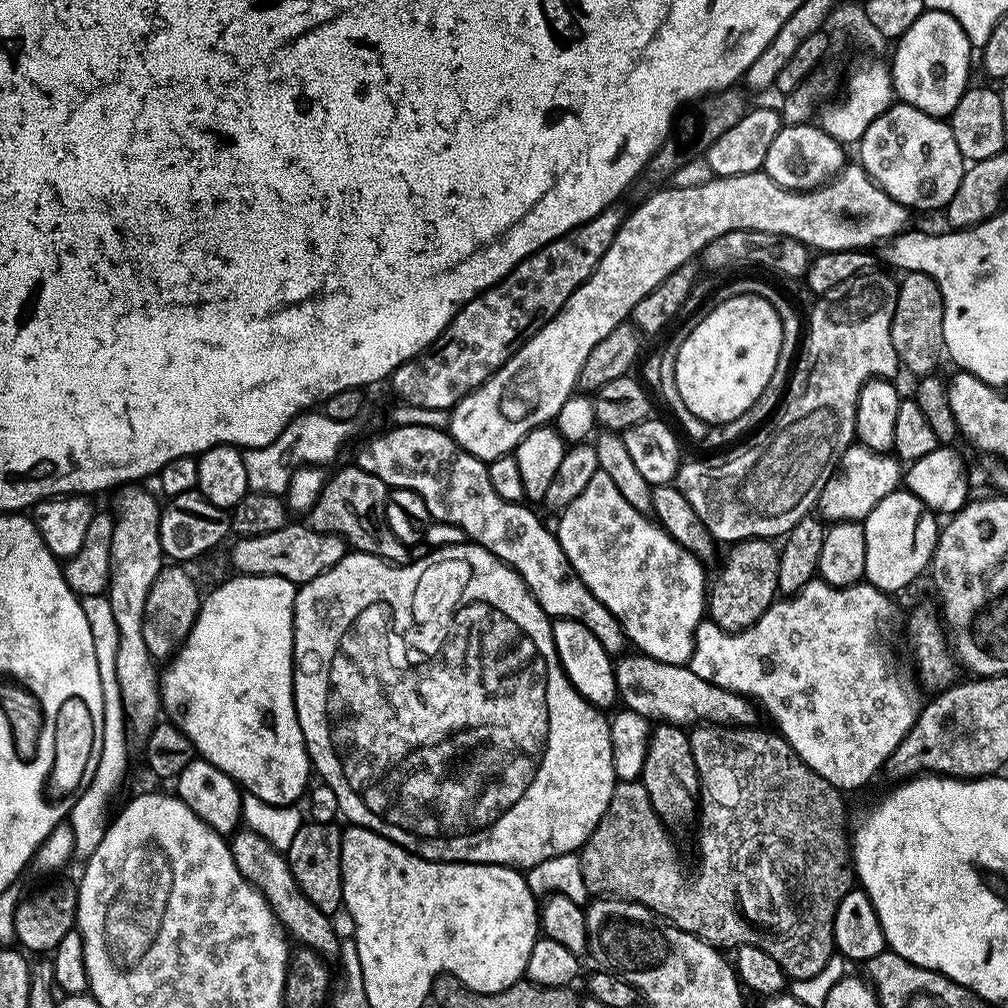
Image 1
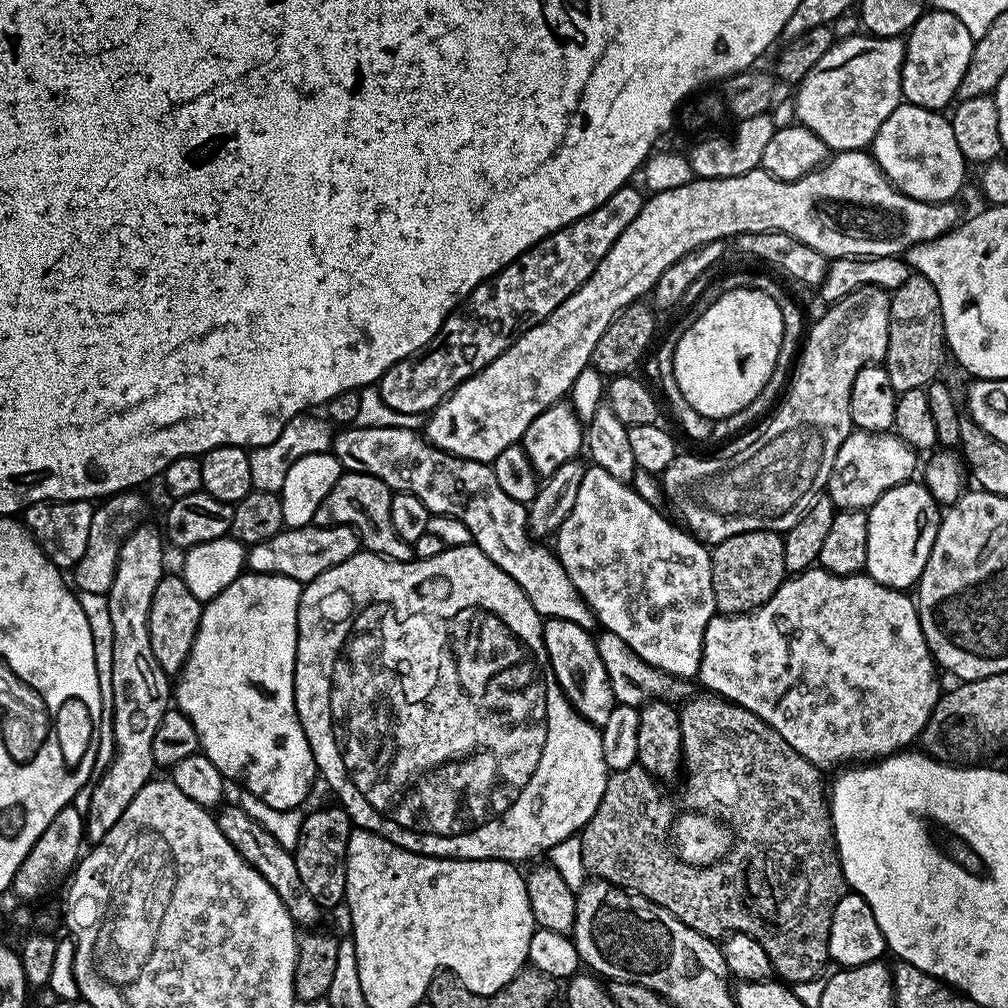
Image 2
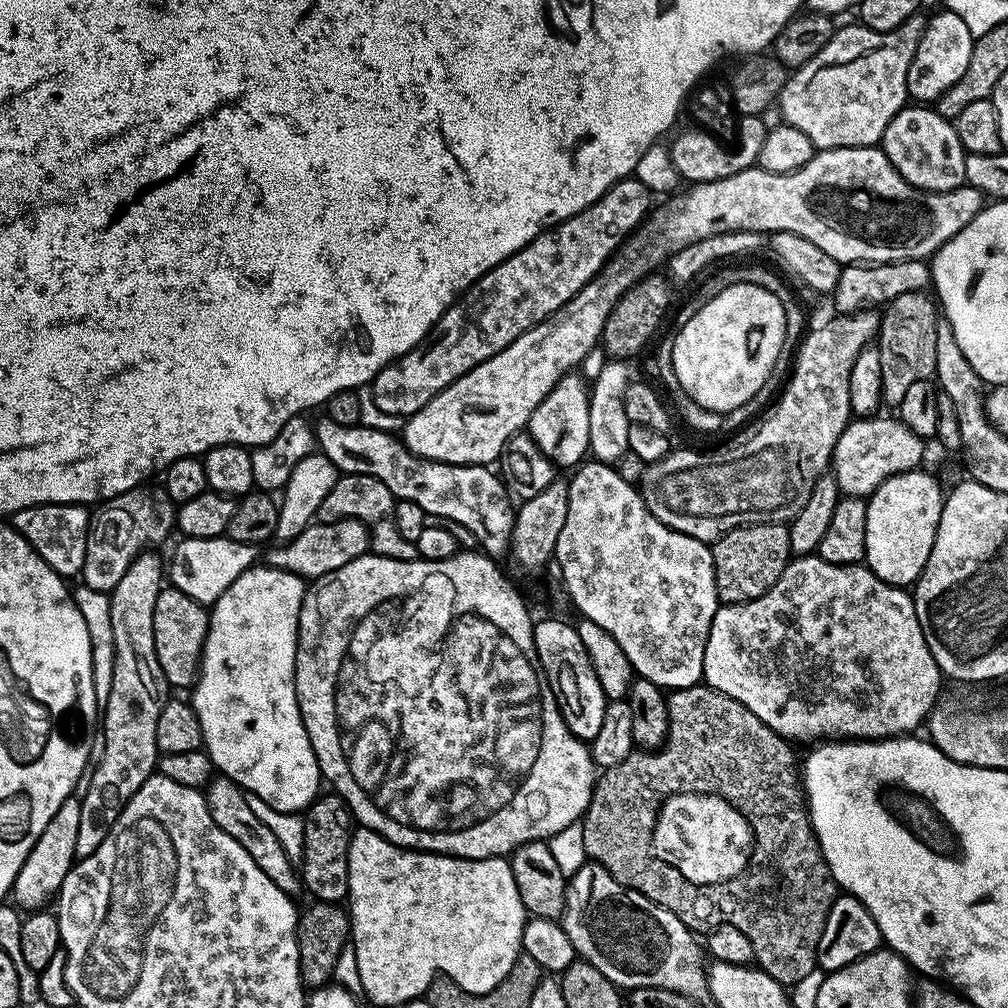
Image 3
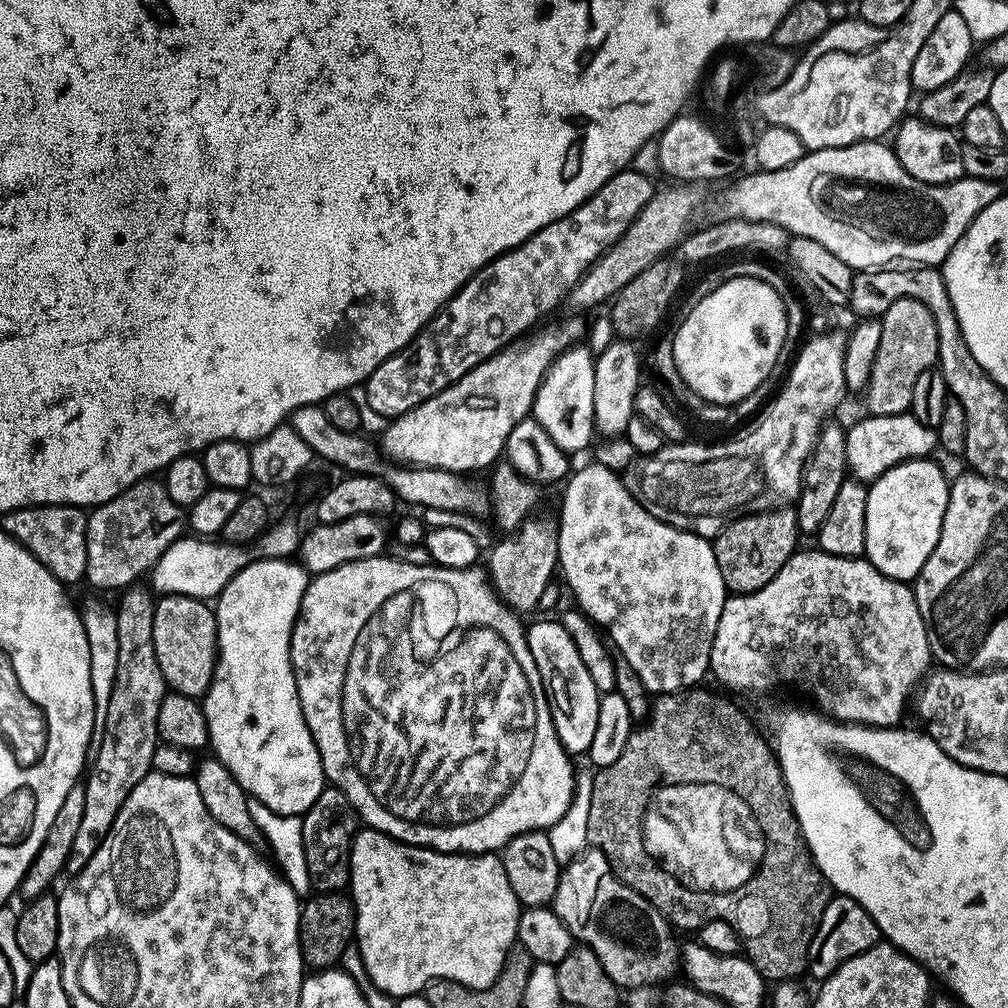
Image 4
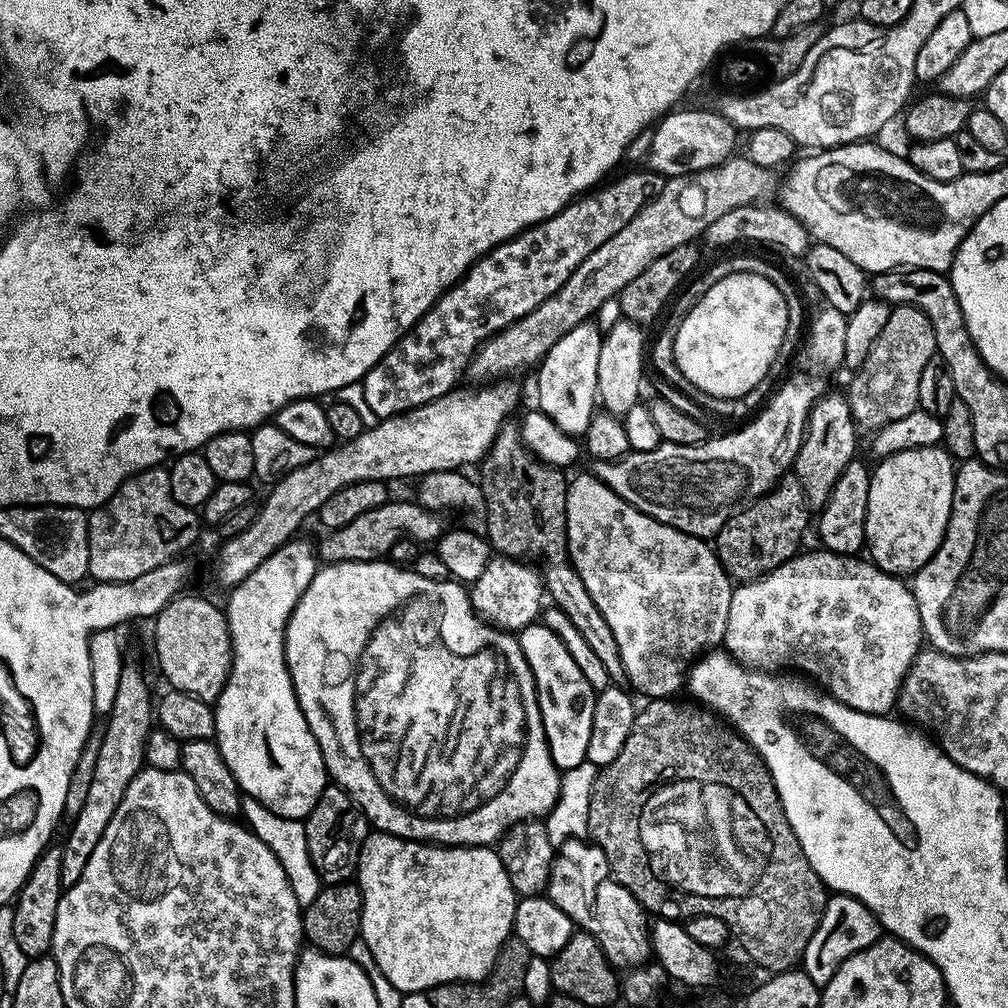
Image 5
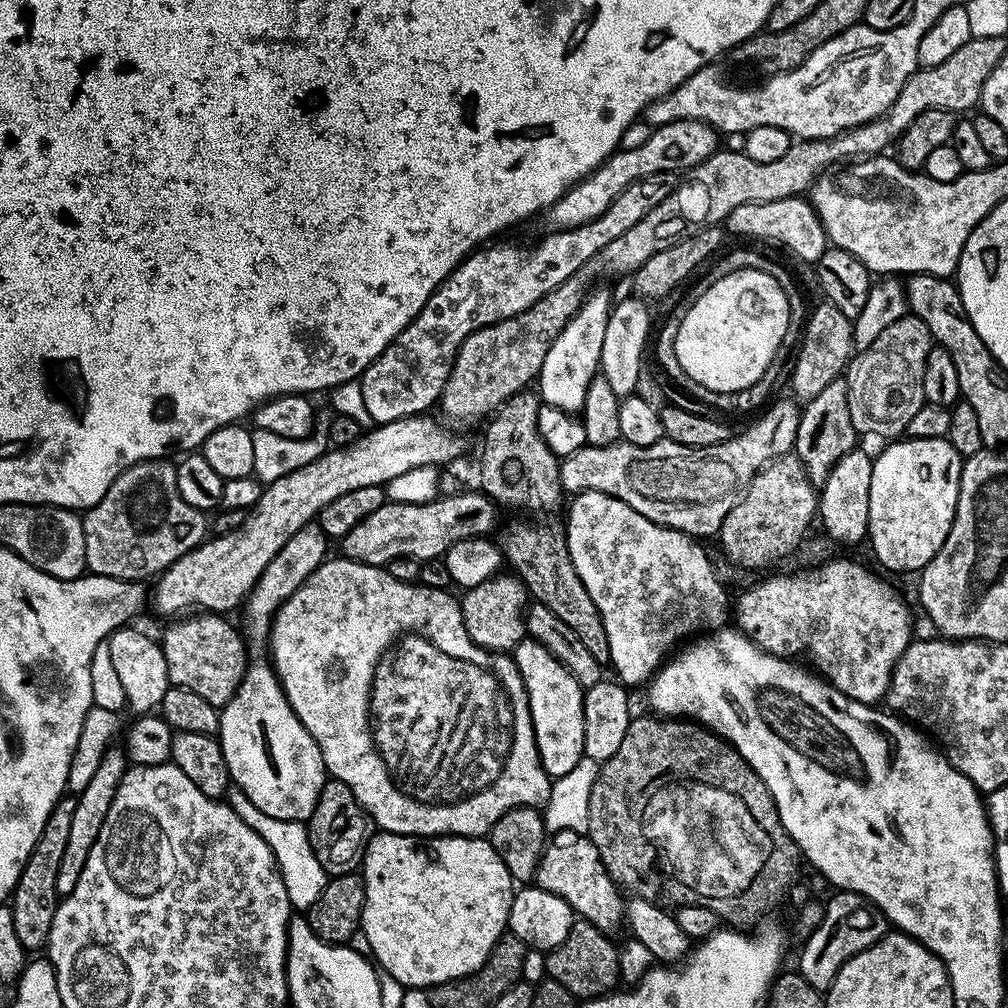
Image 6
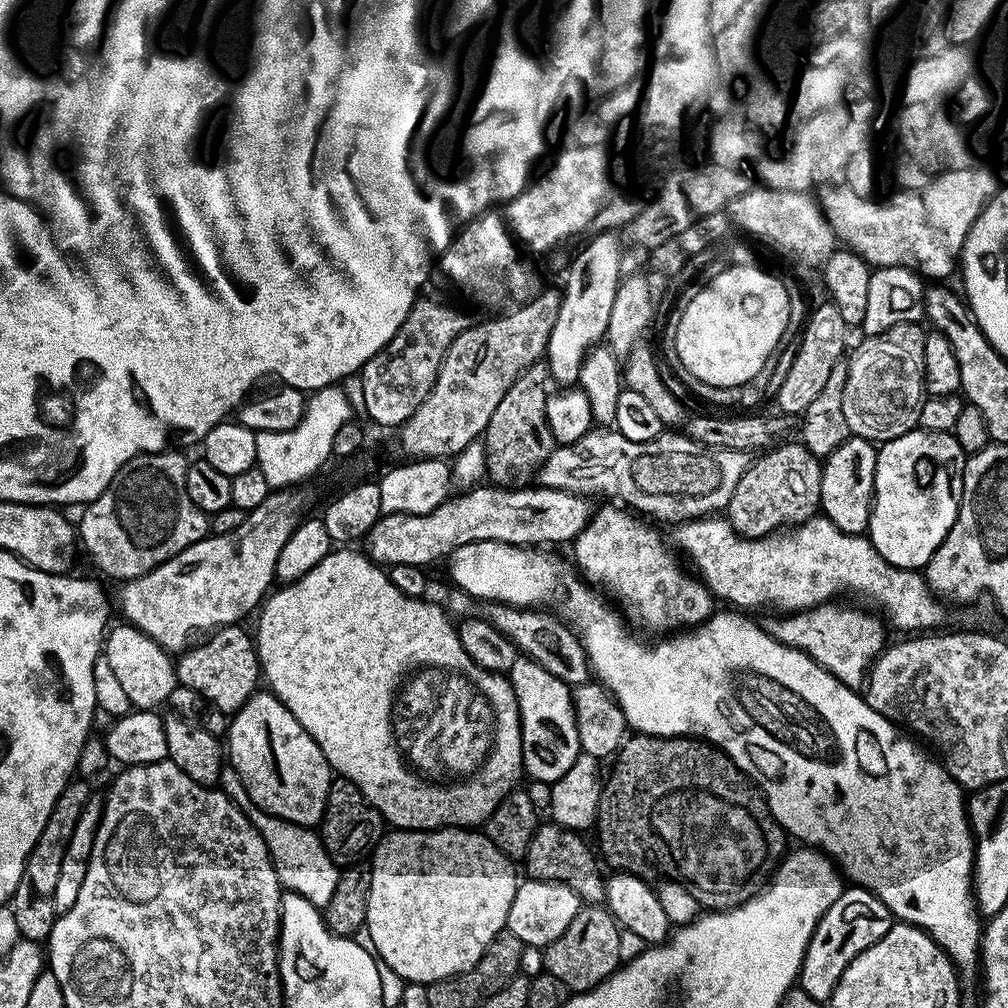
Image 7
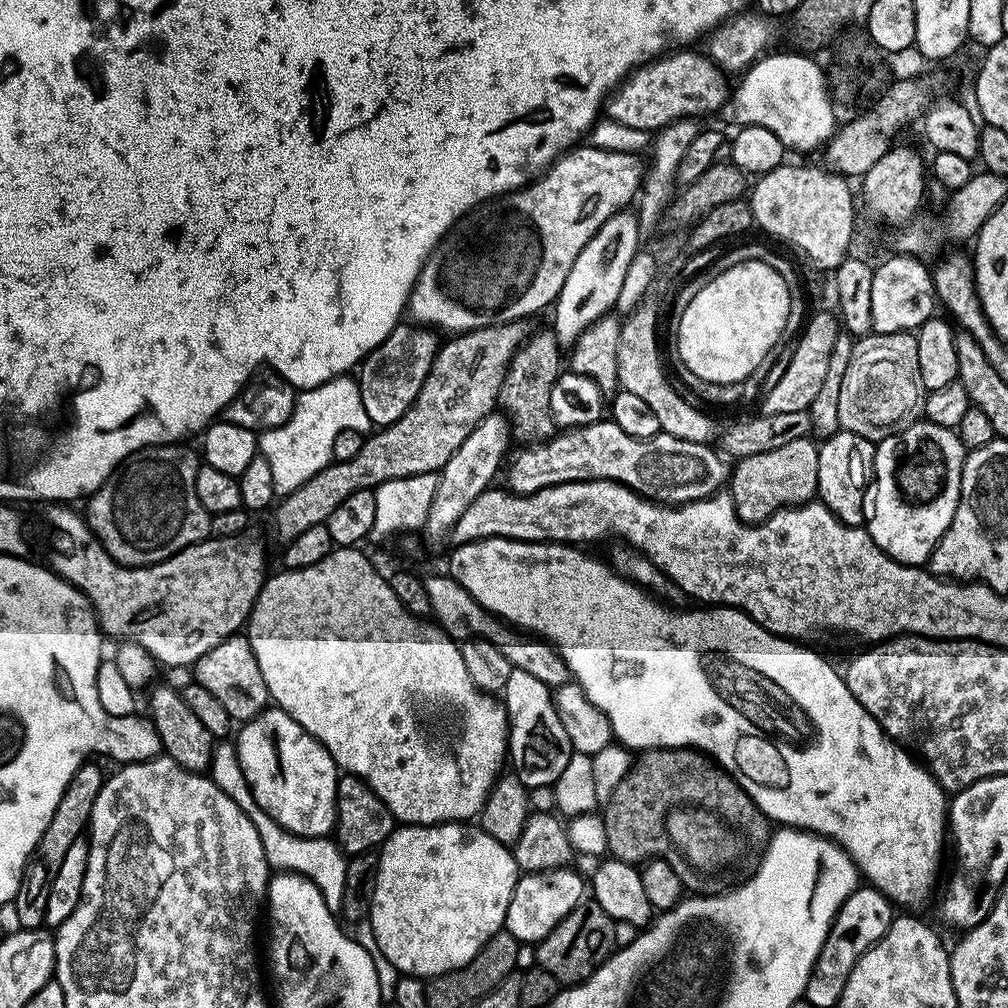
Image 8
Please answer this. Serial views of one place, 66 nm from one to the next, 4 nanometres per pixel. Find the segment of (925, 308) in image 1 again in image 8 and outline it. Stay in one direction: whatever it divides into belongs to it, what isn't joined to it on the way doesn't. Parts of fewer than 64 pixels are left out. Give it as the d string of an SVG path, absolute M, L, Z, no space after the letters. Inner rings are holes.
M912 332L861 336L852 345L850 366L846 366L842 390L838 390L838 422L845 432L879 442L906 430L909 424L921 419L925 395L922 373L918 370L918 342Z

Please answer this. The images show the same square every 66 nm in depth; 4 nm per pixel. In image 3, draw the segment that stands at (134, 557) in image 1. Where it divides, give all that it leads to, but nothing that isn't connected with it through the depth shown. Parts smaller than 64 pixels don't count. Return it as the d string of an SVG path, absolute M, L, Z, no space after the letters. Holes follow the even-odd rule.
M145 550L136 557L134 562L130 562L130 570L126 570L126 574L122 574L122 582L118 582L118 586L114 586L109 595L108 601L110 602L110 622L114 629L114 674L112 675L112 681L110 682L110 698L106 698L106 706L102 710L102 732L104 728L104 753L99 756L95 761L94 767L91 769L90 775L87 777L86 783L83 785L84 796L79 797L81 804L81 822L79 823L78 831L78 844L76 855L83 858L94 854L94 850L98 850L98 846L102 846L102 842L106 842L106 838L110 834L110 830L114 826L114 822L118 822L118 818L122 814L122 810L126 806L126 802L130 802L130 798L136 793L136 791L142 786L142 782L146 782L157 771L158 768L158 753L156 751L156 728L158 726L158 714L162 714L162 706L165 700L169 699L170 689L166 678L162 674L162 666L158 666L158 654L154 650L154 602L158 602L158 594L160 593L162 585L166 580L166 568L160 560L156 557L157 553L152 550Z

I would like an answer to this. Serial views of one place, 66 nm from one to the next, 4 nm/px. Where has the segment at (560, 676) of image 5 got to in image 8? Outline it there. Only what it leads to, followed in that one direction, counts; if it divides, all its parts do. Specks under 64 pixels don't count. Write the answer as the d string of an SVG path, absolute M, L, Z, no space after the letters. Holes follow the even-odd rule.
M513 668L502 691L502 707L508 712L506 752L510 764L512 760L511 771L527 789L555 785L562 770L566 770L573 750L570 738L566 738L566 726L558 718L553 689L534 678L534 674Z

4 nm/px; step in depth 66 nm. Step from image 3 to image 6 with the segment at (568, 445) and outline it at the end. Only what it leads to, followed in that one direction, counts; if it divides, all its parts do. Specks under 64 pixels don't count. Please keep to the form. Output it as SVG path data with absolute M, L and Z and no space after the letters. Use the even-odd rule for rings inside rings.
M598 288L589 291L584 297L584 305L576 311L574 318L570 318L570 322L566 322L562 334L554 338L554 346L546 350L546 362L542 362L538 377L538 395L543 403L563 412L576 414L583 409L586 390L600 367L602 338L606 338L606 322L614 296L606 289Z

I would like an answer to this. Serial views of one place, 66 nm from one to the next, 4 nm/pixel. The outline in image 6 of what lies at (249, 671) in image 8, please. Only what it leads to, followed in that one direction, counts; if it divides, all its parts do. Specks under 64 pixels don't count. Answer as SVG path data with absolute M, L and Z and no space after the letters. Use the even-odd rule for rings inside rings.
M214 612L188 614L172 622L177 624L170 625L162 637L170 685L194 690L194 694L206 698L210 706L218 709L234 698L250 663L250 652L241 629L239 632L228 620L231 619Z

